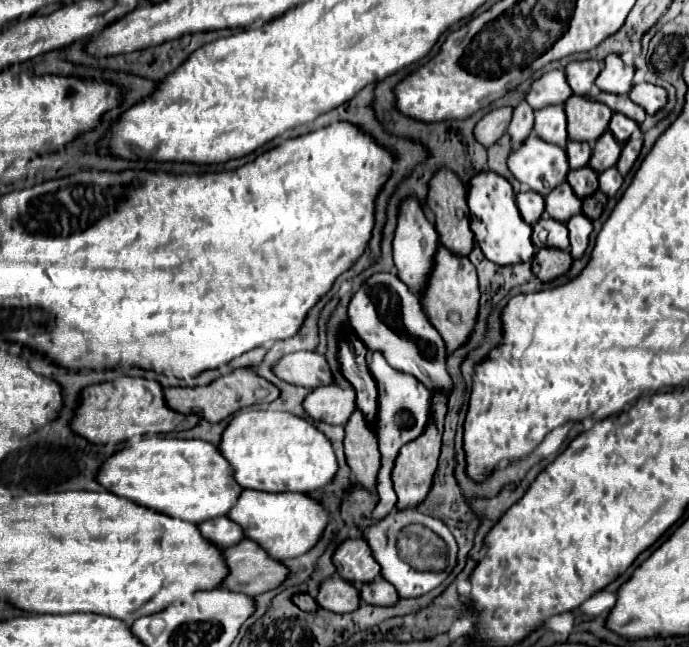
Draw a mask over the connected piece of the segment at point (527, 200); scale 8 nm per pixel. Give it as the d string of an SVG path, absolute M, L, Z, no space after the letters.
M520 192L516 196L516 204L522 218L528 220L528 224L536 224L536 220L540 220L540 216L544 214L544 198L538 192Z

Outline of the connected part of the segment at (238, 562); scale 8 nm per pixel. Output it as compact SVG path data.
M248 538L232 548L224 548L224 558L230 568L224 586L228 590L244 592L250 596L278 588L290 574L282 562L272 560L260 548L260 544Z

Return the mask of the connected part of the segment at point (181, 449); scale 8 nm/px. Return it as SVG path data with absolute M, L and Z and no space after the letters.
M143 437L141 440L130 442L124 450L110 456L100 468L100 484L108 488L116 496L124 496L136 504L144 504L156 512L168 514L172 518L180 518L186 522L200 524L200 520L210 520L212 516L226 516L228 510L234 508L240 492L244 490L236 484L232 476L232 466L224 460L220 448L210 442L199 439L178 439L161 437Z

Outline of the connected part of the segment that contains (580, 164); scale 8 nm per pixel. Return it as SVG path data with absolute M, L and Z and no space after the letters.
M570 140L566 146L566 152L568 152L568 160L570 160L572 170L584 168L592 156L592 148L586 142L572 142Z

